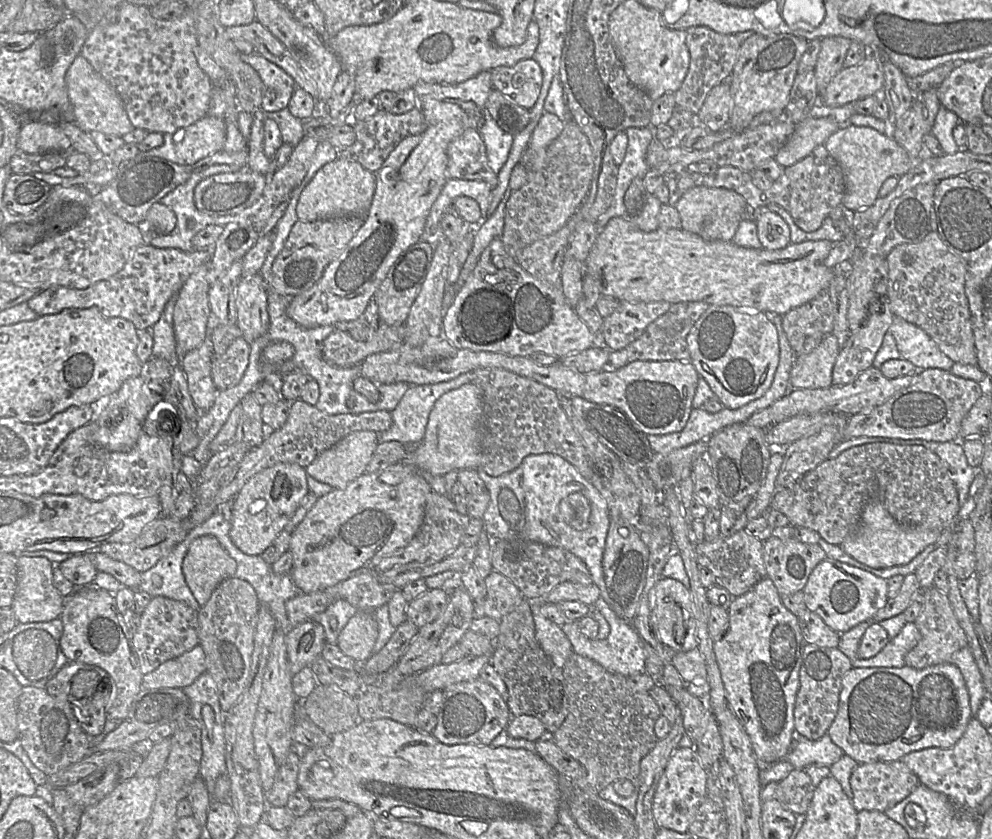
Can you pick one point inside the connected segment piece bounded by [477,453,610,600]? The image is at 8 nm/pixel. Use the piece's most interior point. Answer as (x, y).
(545, 499)

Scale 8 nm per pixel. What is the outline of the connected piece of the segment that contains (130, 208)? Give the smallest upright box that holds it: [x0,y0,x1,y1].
[98,147,248,225]

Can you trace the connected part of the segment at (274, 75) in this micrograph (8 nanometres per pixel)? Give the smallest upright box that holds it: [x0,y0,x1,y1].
[240,52,296,112]

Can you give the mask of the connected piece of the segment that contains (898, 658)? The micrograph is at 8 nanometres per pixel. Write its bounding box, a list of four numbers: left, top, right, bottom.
[852,622,921,667]

